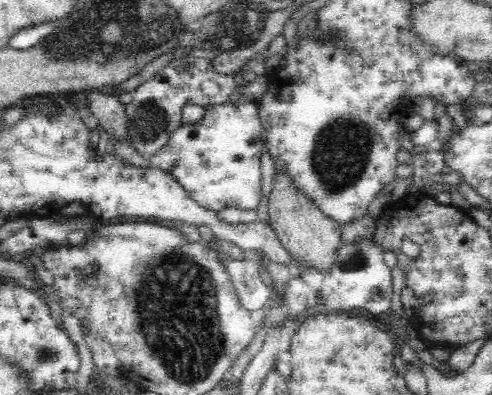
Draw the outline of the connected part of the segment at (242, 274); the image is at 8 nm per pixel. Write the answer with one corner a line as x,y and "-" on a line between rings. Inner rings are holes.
222,250
217,254
219,254
219,260
223,262
227,273
231,276
241,305
250,312
263,309
270,297
270,291
259,276
258,264
252,260
228,259

